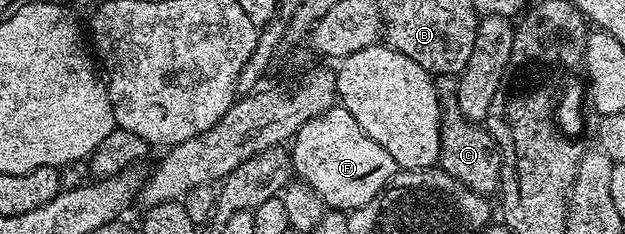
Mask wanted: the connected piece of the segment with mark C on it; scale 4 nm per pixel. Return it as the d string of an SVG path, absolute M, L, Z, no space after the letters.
M440 75L434 80L434 88L438 90L438 105L442 110L440 125L440 153L438 163L441 170L447 171L456 181L468 185L476 193L490 197L499 190L499 179L502 173L502 158L498 155L498 147L485 126L475 120L466 119L460 113L458 104L458 80L453 75Z

